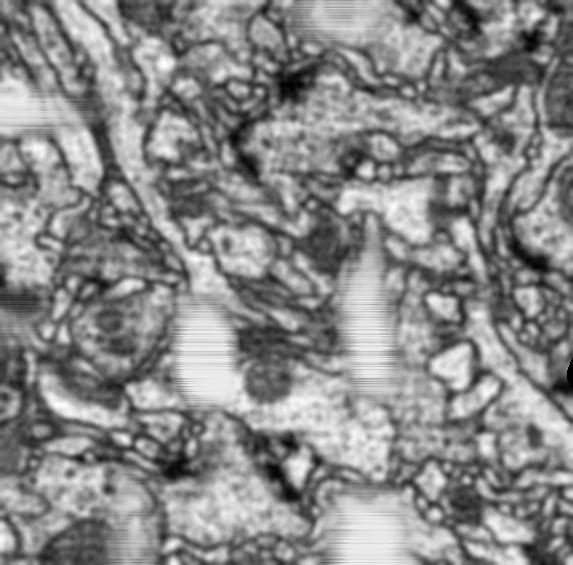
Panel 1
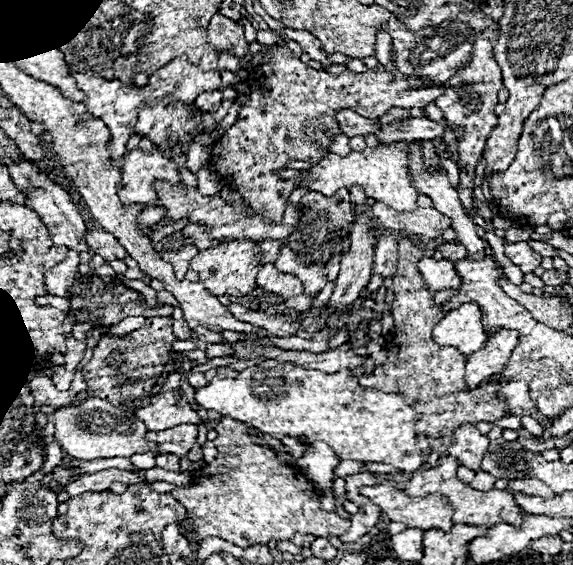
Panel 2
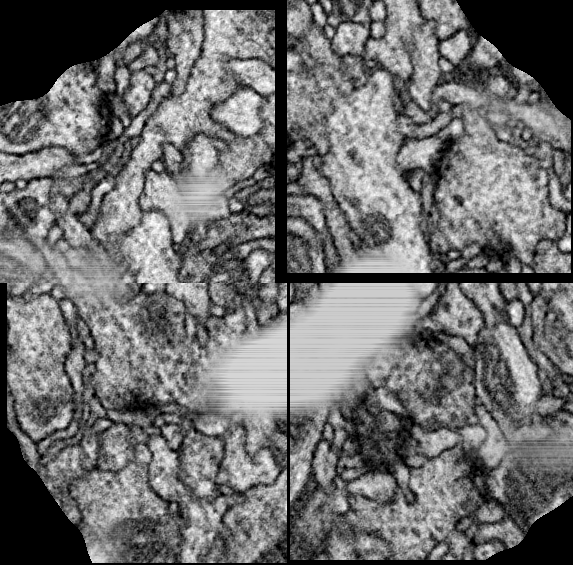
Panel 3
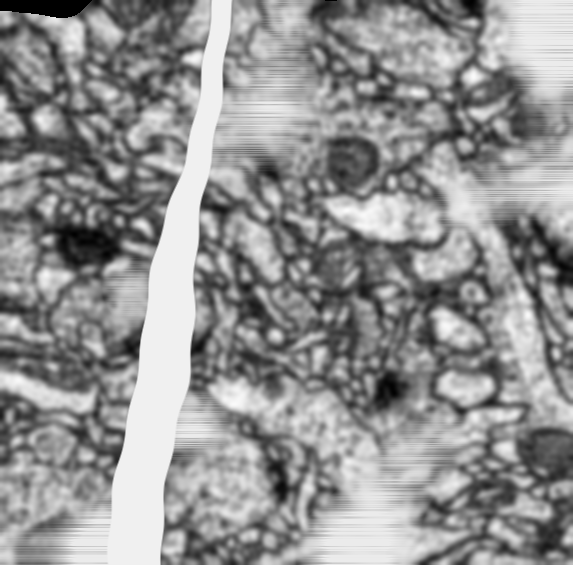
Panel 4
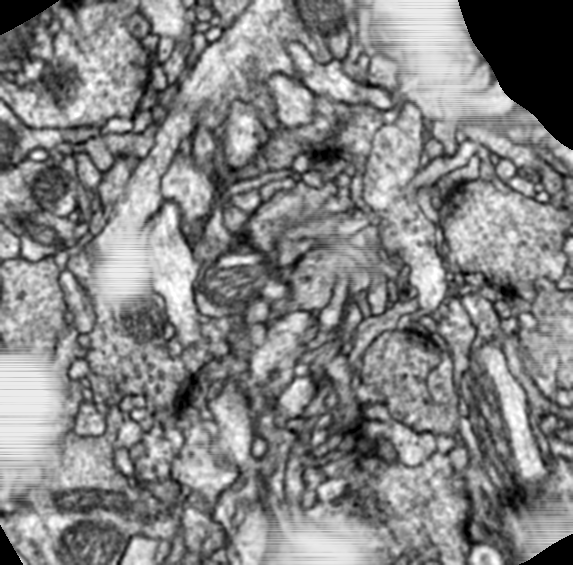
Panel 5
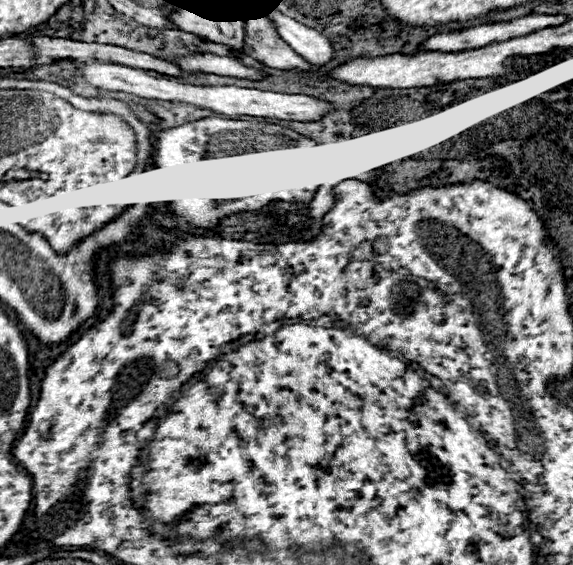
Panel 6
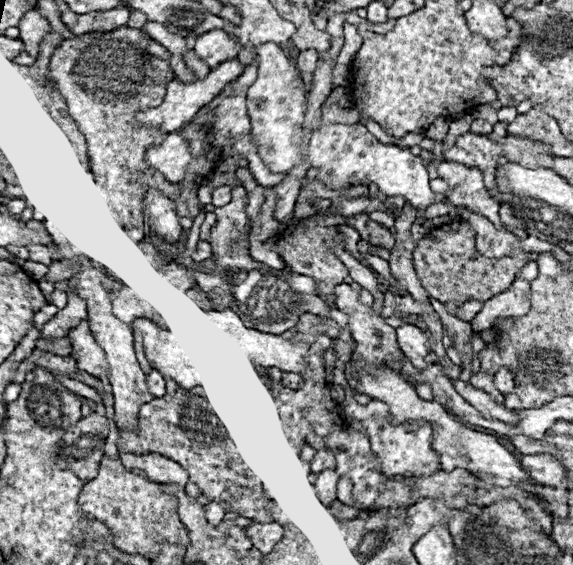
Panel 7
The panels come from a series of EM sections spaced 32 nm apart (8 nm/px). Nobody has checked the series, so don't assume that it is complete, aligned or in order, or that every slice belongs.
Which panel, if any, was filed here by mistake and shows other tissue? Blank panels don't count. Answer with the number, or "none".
6

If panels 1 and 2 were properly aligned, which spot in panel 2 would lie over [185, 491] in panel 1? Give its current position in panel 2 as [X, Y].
[213, 493]

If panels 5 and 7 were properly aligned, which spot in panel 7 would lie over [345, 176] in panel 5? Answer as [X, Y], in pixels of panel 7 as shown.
[241, 171]

